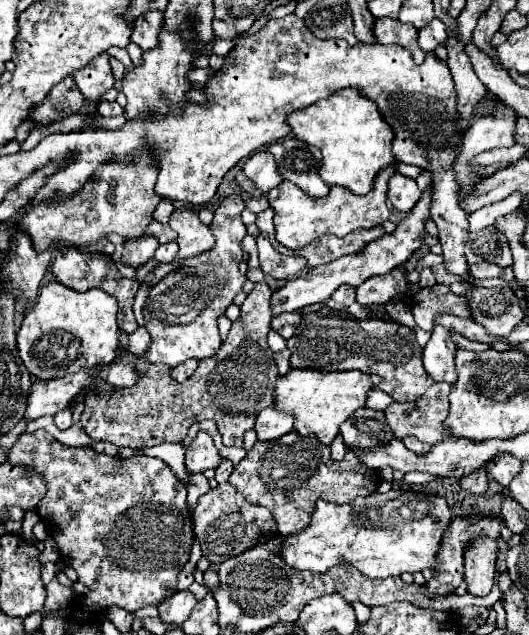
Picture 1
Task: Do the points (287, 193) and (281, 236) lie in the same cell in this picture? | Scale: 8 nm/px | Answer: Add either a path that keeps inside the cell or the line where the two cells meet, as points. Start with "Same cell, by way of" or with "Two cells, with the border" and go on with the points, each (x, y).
Same cell, by way of (292, 217), (286, 229)

